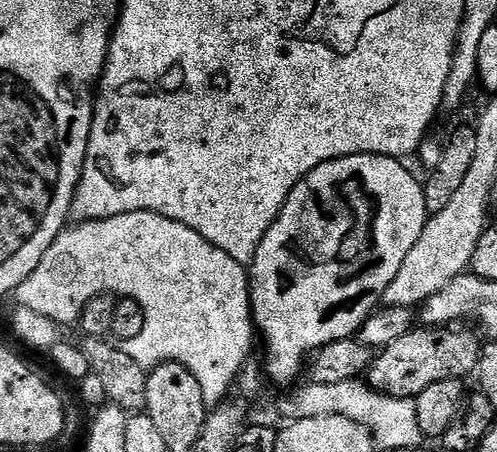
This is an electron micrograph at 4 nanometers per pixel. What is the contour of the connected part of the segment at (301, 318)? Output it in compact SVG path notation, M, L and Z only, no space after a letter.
M348 155L347 157L339 157L338 159L332 159L327 161L323 165L319 165L315 169L311 169L311 173L307 173L302 179L297 182L295 189L291 189L291 193L287 197L287 201L283 205L283 209L279 213L279 217L271 225L271 229L267 229L267 233L263 237L263 241L259 245L259 249L255 253L251 266L248 268L249 273L249 300L253 306L253 321L256 330L266 339L265 347L269 350L269 371L267 367L267 375L274 379L277 383L289 383L297 374L302 374L303 364L308 360L309 356L312 355L315 349L319 349L323 345L331 345L331 341L339 341L340 339L352 339L360 332L361 326L369 320L369 316L374 311L378 310L382 306L381 298L383 293L387 289L387 285L391 285L391 281L395 281L395 273L399 273L399 269L403 265L403 261L407 261L407 253L411 253L411 248L415 246L415 241L419 241L419 233L423 233L425 228L425 220L427 218L427 212L425 209L425 189L422 180L416 179L407 168L404 167L400 158L391 155Z

